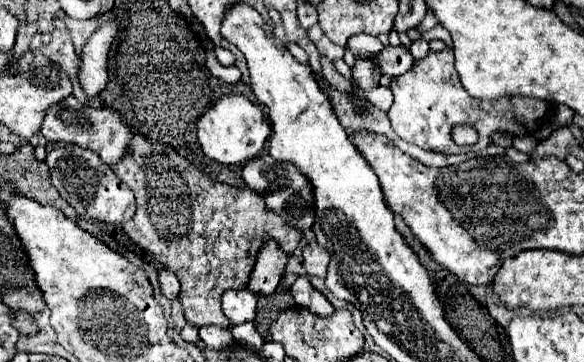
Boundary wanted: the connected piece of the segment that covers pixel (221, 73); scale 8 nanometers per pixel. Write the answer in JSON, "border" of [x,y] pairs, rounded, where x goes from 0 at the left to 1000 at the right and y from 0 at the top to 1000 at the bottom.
{"border":[[[349,108],[349,141],[353,141],[353,180],[356,180],[356,191],[360,191],[360,202],[373,218],[380,224],[401,232],[413,221],[413,199],[408,185],[397,180],[394,185],[385,185],[384,180],[377,180],[377,169],[370,163],[370,152],[366,152],[366,119],[360,113],[360,108]]]}

